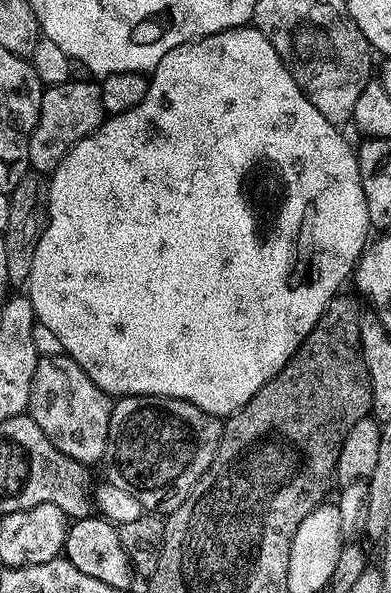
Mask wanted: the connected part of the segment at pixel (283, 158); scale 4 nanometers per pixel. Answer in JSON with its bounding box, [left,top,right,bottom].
[27,26,371,418]

